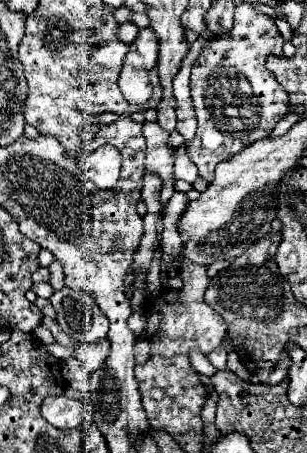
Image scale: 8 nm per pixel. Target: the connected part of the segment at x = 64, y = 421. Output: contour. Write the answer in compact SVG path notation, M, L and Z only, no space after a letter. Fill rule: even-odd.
M65 395L61 397L45 397L41 403L41 415L57 429L73 429L79 427L83 423L81 417L81 401L77 399L69 399Z

